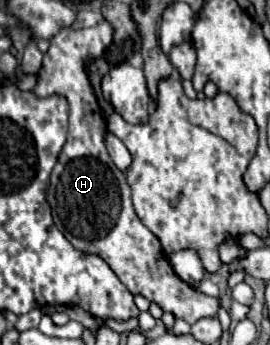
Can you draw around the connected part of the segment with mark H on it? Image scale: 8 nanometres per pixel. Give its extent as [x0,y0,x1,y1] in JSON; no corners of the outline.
[33,21,219,325]

